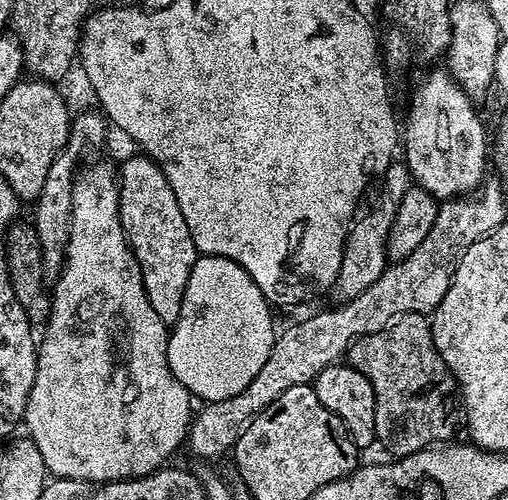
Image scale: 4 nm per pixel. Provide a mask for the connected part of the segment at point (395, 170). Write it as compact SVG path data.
M395 161L392 165L388 165L380 181L381 194L370 203L369 210L365 214L362 212L350 224L349 231L345 235L345 250L339 263L339 275L331 290L332 296L338 297L338 302L344 303L363 295L363 291L367 291L367 287L371 287L371 283L375 283L375 279L379 279L379 275L383 275L387 267L389 261L387 243L391 227L395 223L399 203L403 203L403 195L409 190L413 180L409 166L403 161Z

